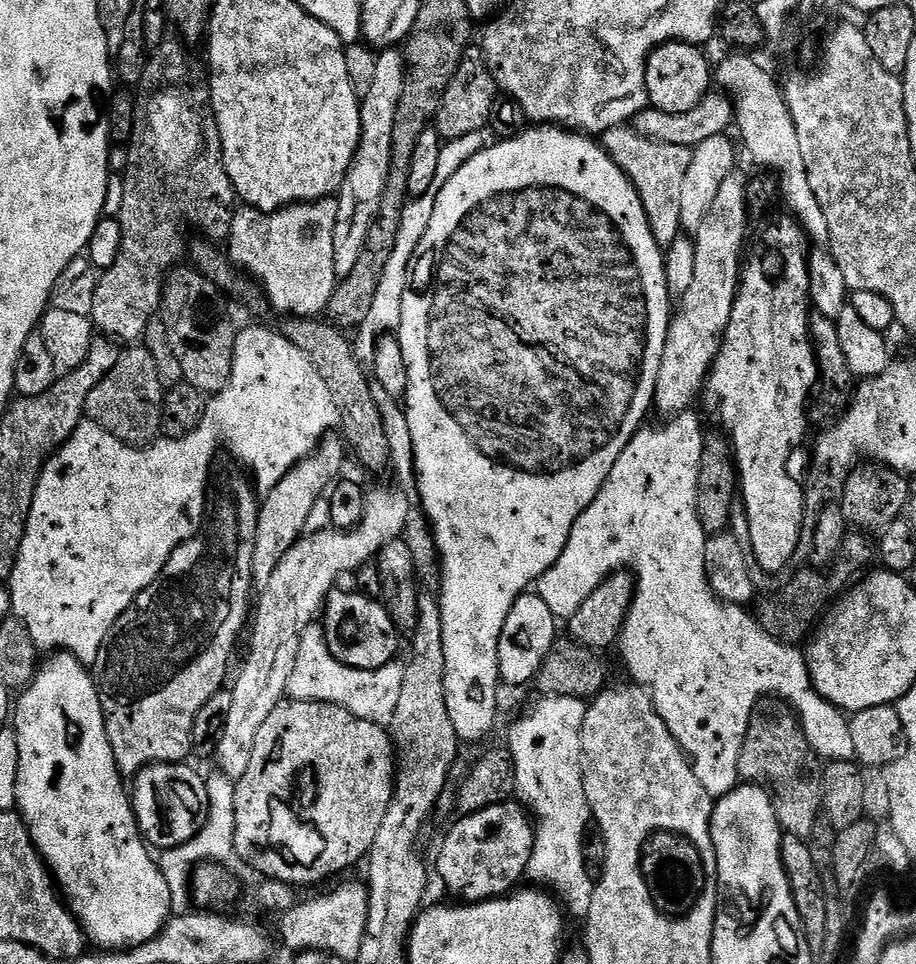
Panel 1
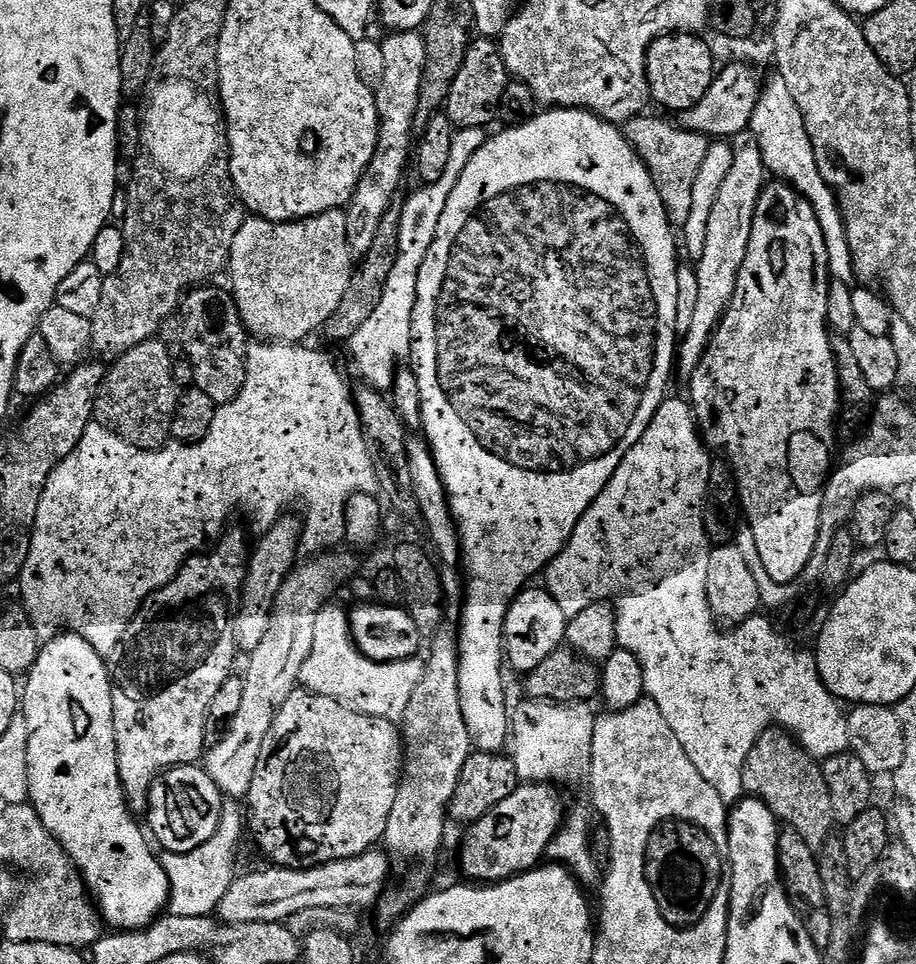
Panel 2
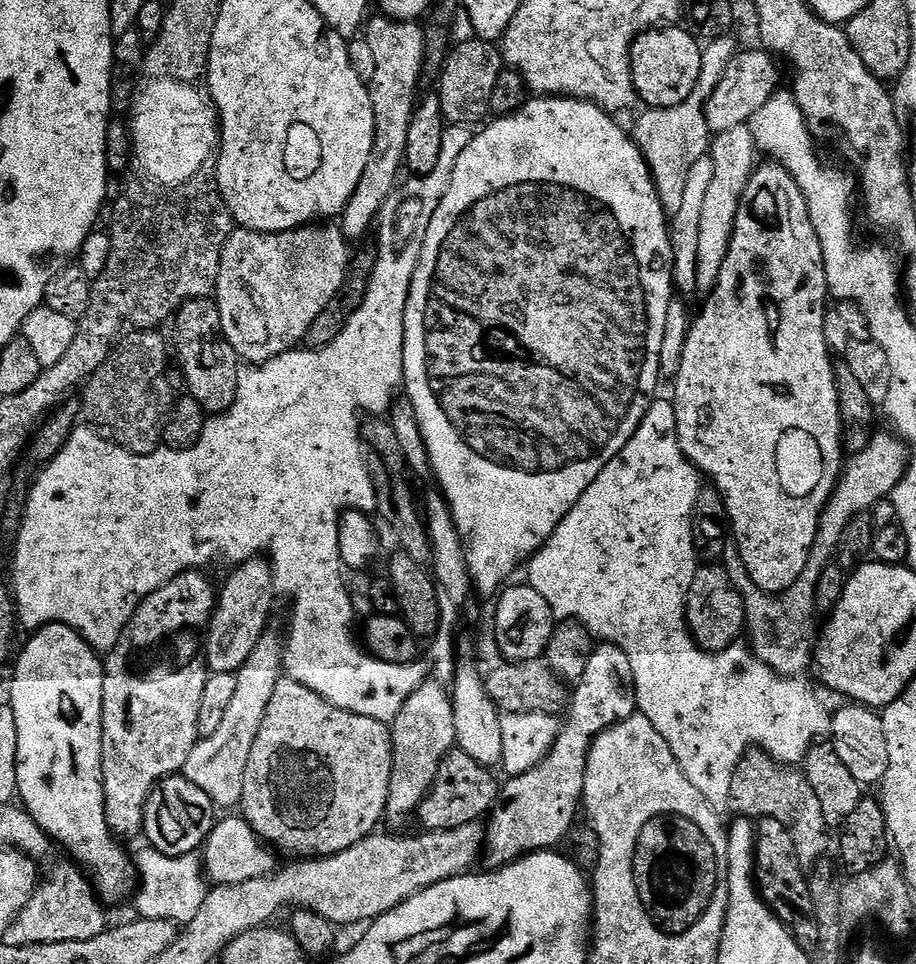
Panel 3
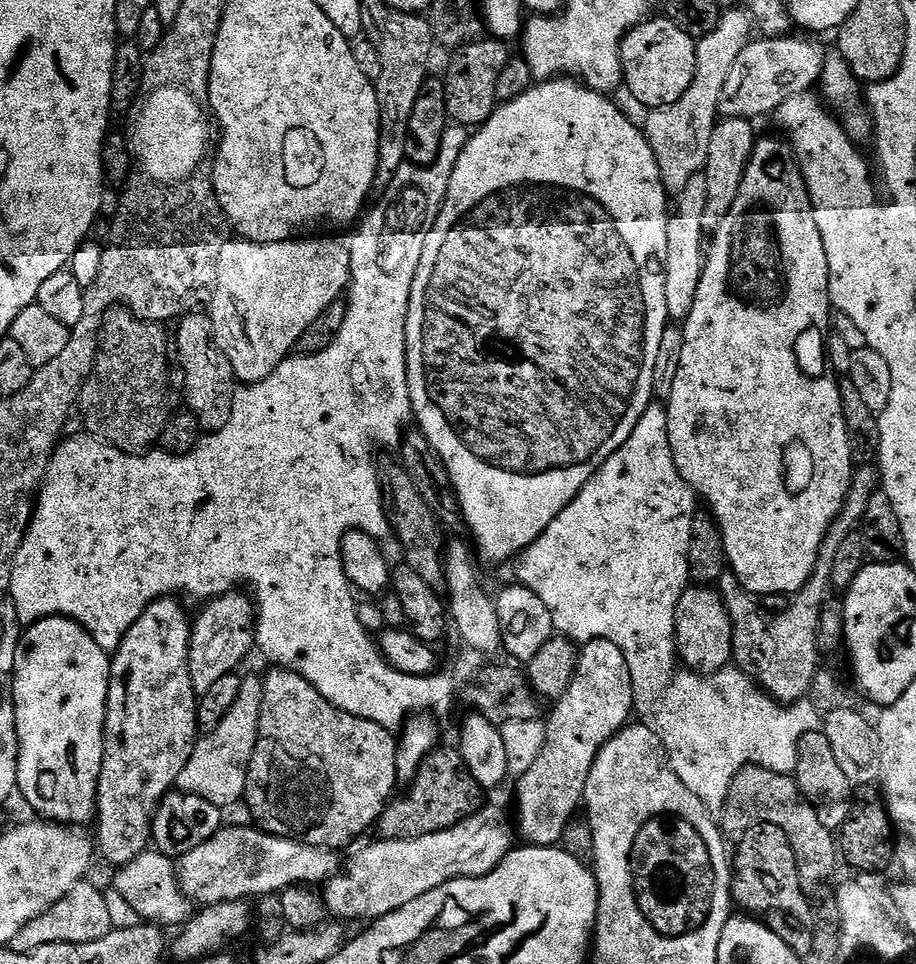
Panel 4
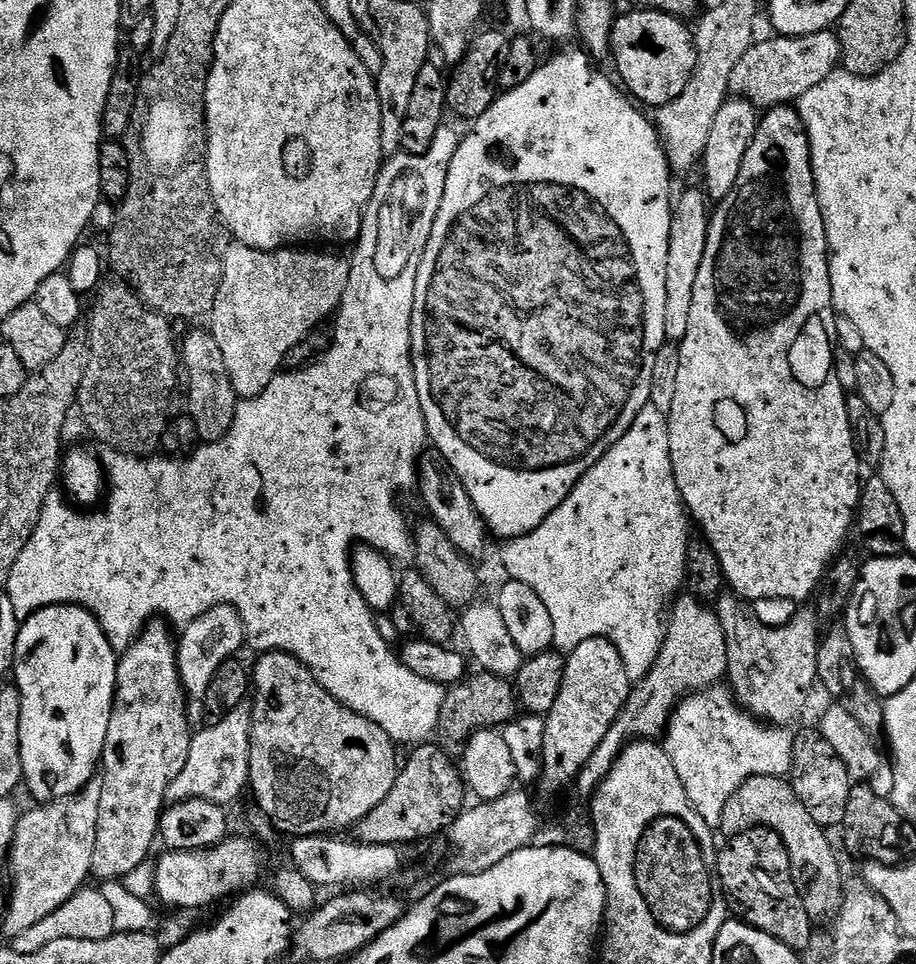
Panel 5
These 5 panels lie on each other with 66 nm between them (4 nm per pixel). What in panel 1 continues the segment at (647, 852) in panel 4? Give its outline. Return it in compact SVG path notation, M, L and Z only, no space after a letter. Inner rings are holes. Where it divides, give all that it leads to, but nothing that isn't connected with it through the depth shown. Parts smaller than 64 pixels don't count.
M657 832L656 835L648 837L640 857L640 870L644 873L644 881L648 884L648 895L651 896L656 909L673 918L687 916L704 895L706 891L704 883L707 882L708 876L710 880L709 869L707 872L704 864L706 864L705 856L694 846L694 842L690 842L685 836L679 836L676 832Z

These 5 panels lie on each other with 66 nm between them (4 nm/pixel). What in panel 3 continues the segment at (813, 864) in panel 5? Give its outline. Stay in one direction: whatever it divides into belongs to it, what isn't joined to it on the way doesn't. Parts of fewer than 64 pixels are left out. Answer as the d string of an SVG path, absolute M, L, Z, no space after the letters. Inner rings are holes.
M763 750L745 752L732 775L728 808L744 818L778 818L778 822L790 830L801 864L811 866L825 859L830 827L823 817L817 789L810 786L799 767L780 764Z

